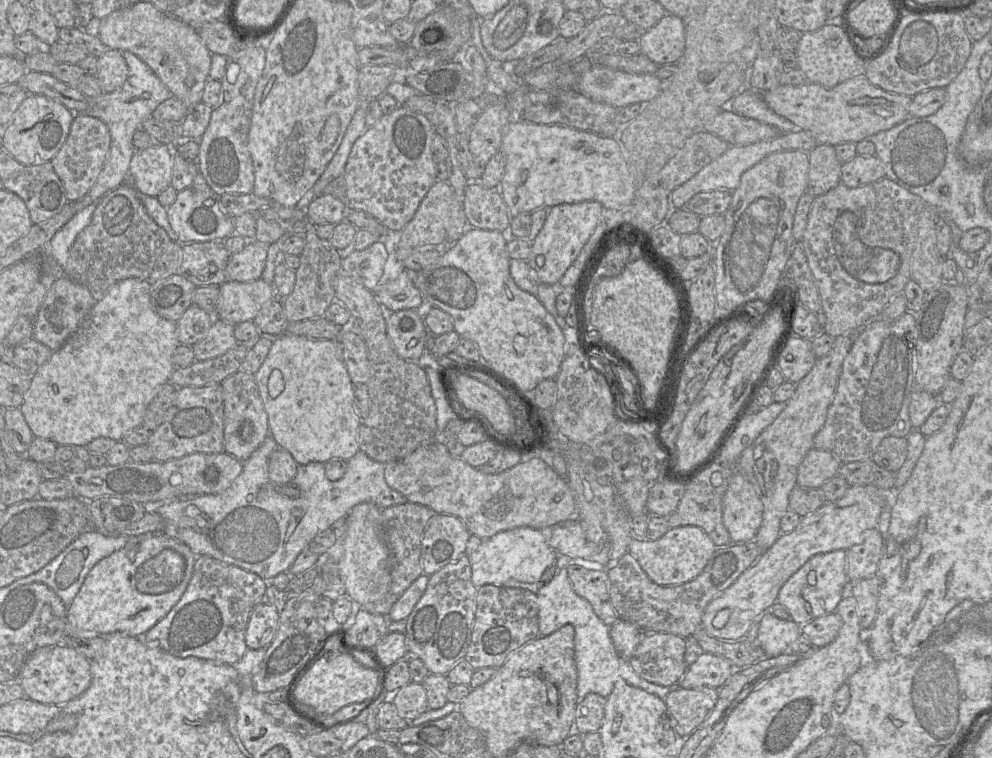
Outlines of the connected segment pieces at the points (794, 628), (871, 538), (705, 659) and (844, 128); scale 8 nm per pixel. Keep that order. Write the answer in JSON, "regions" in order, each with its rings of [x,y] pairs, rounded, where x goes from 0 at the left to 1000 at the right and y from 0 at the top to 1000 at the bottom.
{"regions":[[[[777,806],[765,814],[763,847],[772,867],[795,860],[796,851],[806,836],[807,826],[799,818],[785,817]]],[[[884,698],[875,702],[866,716],[854,726],[856,768],[880,761],[890,732],[890,708]]],[[[710,860],[694,879],[682,905],[689,908],[717,906],[726,909],[741,885],[731,868]]],[[[872,99],[834,116],[822,109],[806,113],[786,111],[768,124],[773,139],[785,153],[815,174],[825,190],[844,193],[862,189],[896,172],[917,154],[919,128],[889,119]]]]}

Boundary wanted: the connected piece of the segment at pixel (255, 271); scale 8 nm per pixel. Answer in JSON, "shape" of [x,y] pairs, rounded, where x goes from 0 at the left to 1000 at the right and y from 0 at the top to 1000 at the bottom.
{"shape":[[[251,317],[242,332],[234,335],[227,356],[228,371],[253,372],[262,368],[270,325],[259,317]]]}

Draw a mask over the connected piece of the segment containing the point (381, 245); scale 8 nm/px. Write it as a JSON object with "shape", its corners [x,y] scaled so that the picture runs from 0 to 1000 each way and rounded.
{"shape":[[[383,315],[367,330],[353,327],[343,332],[345,334],[344,354],[370,381],[378,384],[384,373],[392,339],[387,317]]]}

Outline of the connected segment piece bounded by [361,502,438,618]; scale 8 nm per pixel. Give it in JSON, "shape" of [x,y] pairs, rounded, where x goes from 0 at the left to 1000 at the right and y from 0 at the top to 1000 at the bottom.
{"shape":[[[414,662],[397,666],[385,673],[385,707],[392,727],[394,768],[392,778],[384,790],[365,799],[365,803],[391,815],[397,796],[426,756],[424,744],[425,707],[430,690],[440,678],[442,677],[430,668]]]}

